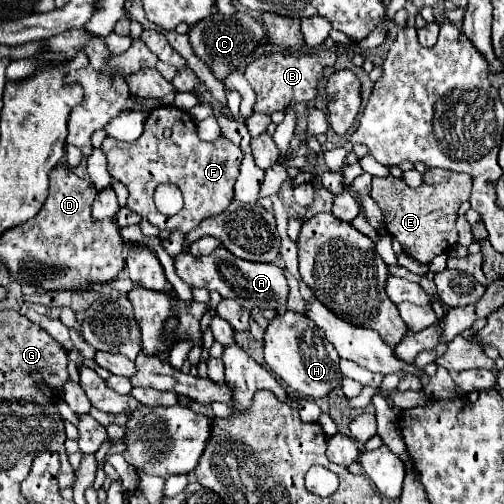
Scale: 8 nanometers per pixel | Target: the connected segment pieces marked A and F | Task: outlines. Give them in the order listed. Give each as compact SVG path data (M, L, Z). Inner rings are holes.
M218 247L214 253L206 257L194 257L190 253L180 253L174 259L176 275L186 281L190 287L204 287L208 291L218 291L222 297L240 301L242 307L252 309L274 309L278 313L286 311L288 283L284 277L284 269L278 263L252 263L234 257L228 249Z
M156 107L150 111L144 133L138 141L122 143L106 137L102 147L107 159L109 173L120 181L130 193L130 211L148 219L158 229L182 231L184 235L196 229L204 217L214 217L216 213L224 213L234 199L234 181L238 177L238 167L244 159L244 153L230 139L218 139L206 143L196 135L194 119L178 109L178 107ZM164 129L172 131L170 139L164 139ZM158 183L174 183L182 191L184 207L178 215L168 217L158 213L152 195Z

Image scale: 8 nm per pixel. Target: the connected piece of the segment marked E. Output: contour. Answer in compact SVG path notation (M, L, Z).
M432 168L424 173L424 181L418 189L412 189L404 183L404 179L374 177L370 197L380 205L384 213L386 231L402 245L404 253L414 257L420 263L430 263L436 255L450 249L456 239L456 215L462 201L470 197L472 179L466 173Z

